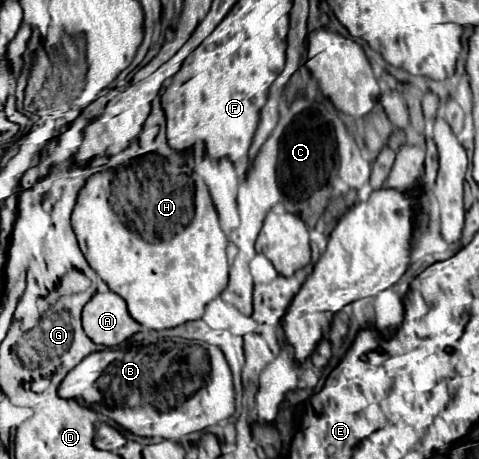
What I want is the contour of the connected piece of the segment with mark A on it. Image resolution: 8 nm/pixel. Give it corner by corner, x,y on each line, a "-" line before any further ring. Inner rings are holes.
96,292
82,312
86,336
106,348
114,348
140,332
140,324
128,314
124,298
114,292

